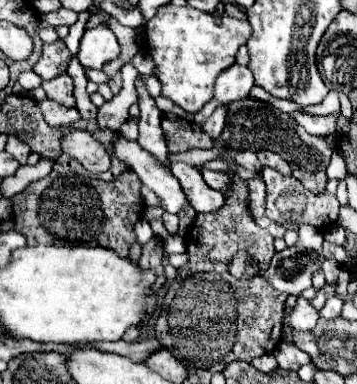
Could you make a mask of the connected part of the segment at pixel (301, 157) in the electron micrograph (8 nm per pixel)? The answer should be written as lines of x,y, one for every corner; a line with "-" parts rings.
242,99
230,103
226,127
220,137
226,147
236,151
280,151
280,155
290,163
294,179
298,179
308,191
314,191
314,195
318,195
318,191
326,191
326,167
332,155
330,145
324,139
306,133
304,127
294,123
290,115
274,109
272,105
256,99

